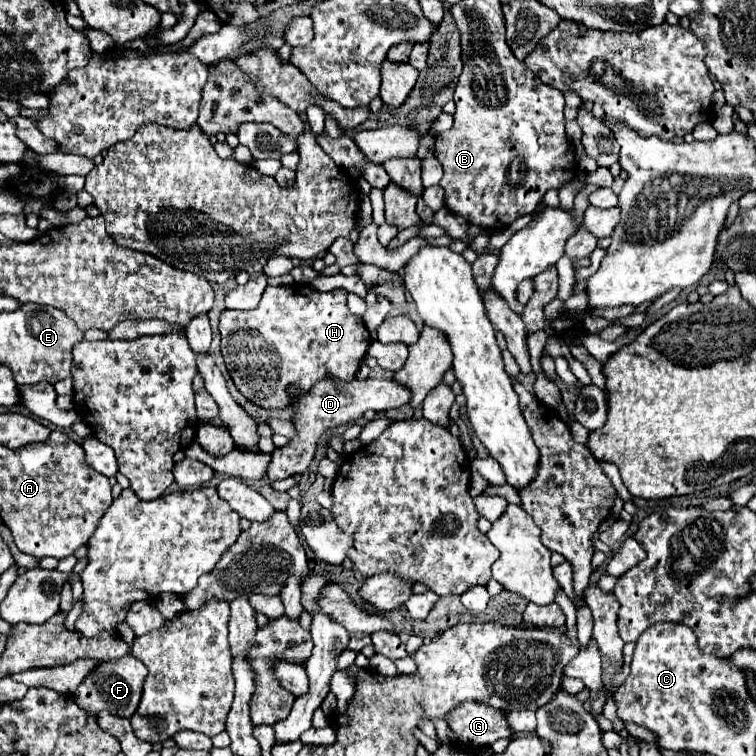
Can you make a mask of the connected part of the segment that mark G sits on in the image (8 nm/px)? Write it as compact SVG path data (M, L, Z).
M476 701L454 707L446 715L446 723L460 749L490 747L494 741L512 739L514 735L506 721L506 713Z

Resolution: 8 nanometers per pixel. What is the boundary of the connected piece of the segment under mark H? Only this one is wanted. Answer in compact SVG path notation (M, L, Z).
M280 285L280 287L266 287L262 301L252 311L232 311L226 309L220 315L220 335L222 335L222 355L228 367L228 373L238 387L238 391L258 407L264 409L286 409L292 405L292 387L294 397L308 393L316 381L332 377L338 381L352 381L358 373L360 361L364 359L370 333L362 319L352 315L346 307L346 291L334 289L322 293L312 285Z

